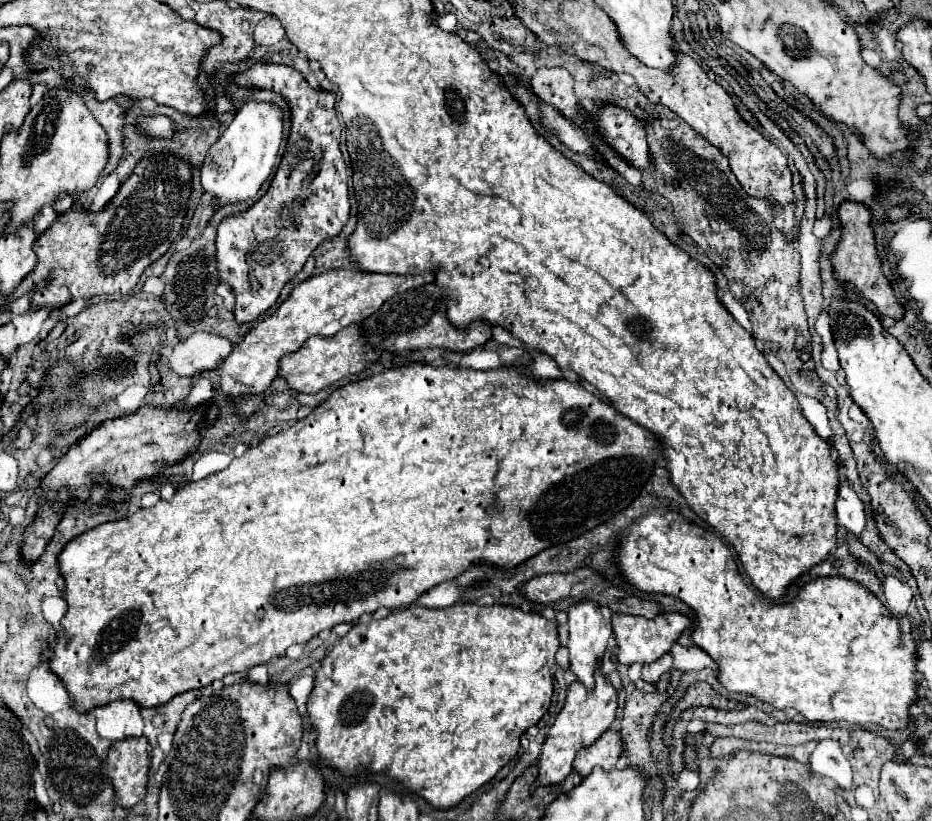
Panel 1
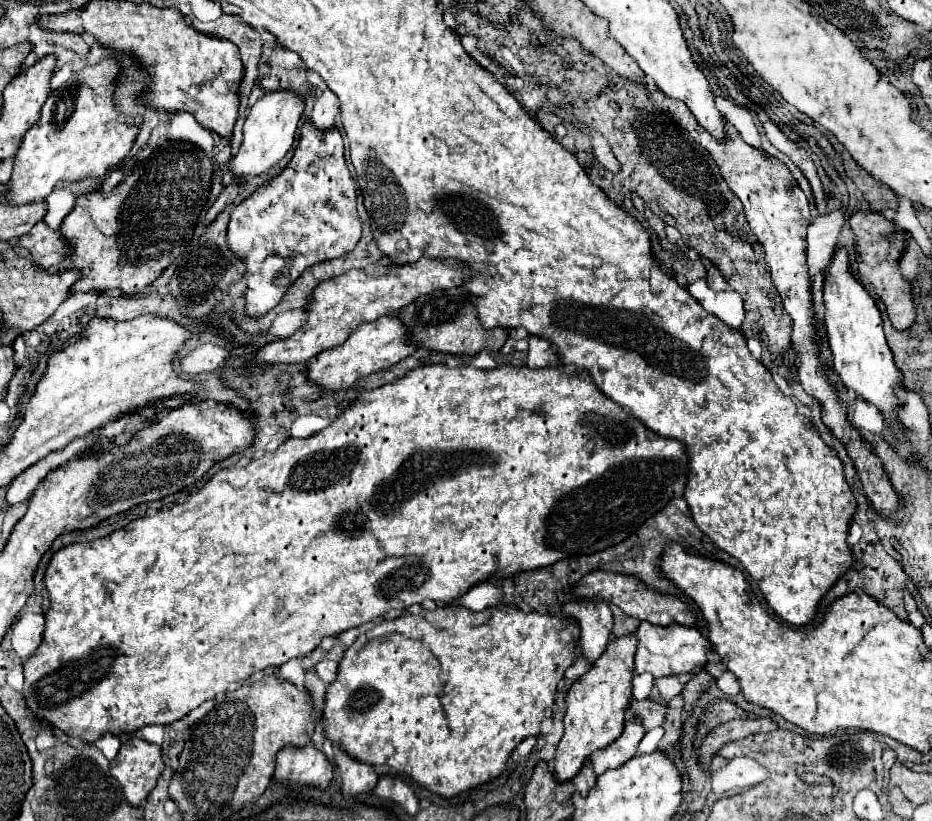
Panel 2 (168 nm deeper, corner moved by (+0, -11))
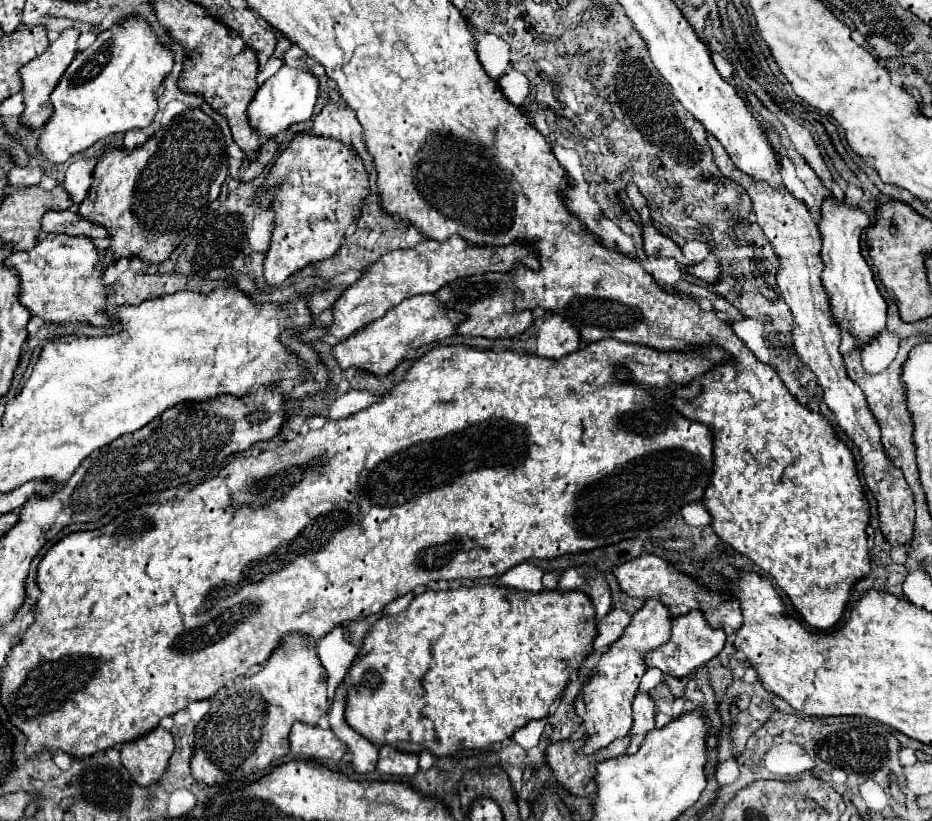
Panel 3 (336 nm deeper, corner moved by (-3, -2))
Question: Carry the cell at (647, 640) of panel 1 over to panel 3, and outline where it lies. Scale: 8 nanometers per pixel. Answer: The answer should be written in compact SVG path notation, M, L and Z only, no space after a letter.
M689 611L687 615L675 617L671 621L671 639L665 645L649 651L645 655L645 665L657 667L663 673L673 675L673 677L685 677L685 675L693 673L695 669L707 665L713 657L717 657L721 653L725 641L727 641L727 635L723 629L711 629L707 625L707 621L703 621L703 613Z

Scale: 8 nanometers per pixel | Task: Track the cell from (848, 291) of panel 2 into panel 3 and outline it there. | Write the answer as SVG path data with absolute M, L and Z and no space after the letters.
M827 199L821 207L823 215L819 221L819 231L821 231L821 259L823 259L823 273L821 281L825 287L825 293L829 297L829 307L831 315L837 325L843 329L849 329L855 339L859 339L859 347L871 341L871 337L877 337L881 329L885 329L885 319L887 319L887 303L881 297L875 281L871 267L861 255L859 247L859 235L861 231L869 225L869 217L859 209L859 207L847 207L845 203L837 203Z

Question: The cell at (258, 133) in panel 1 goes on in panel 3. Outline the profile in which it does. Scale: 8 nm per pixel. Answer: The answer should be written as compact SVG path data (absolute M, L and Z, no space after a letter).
M281 67L271 79L267 79L257 89L253 101L249 103L249 107L247 107L249 125L257 131L257 135L261 139L273 139L279 133L287 131L293 123L311 119L313 107L315 107L315 101L317 101L317 91L319 91L319 83L317 83L315 75L311 75L305 69Z

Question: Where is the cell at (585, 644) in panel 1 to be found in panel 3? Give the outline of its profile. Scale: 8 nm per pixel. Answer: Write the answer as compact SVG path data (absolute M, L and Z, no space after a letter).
M581 565L581 567L567 569L559 579L559 589L561 591L583 591L593 601L597 621L601 621L613 607L611 591L609 591L603 575L595 567Z

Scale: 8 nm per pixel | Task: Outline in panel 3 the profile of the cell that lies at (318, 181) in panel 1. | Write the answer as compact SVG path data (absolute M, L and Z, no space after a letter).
M297 133L293 141L277 155L275 163L271 165L269 175L265 177L265 183L257 189L255 201L259 203L261 197L271 197L269 207L273 211L273 235L271 235L271 245L265 255L263 263L263 279L267 285L281 285L289 275L295 271L319 263L325 259L331 259L337 249L341 247L341 241L345 237L345 231L349 225L357 223L355 219L355 209L363 207L365 197L369 195L367 191L369 179L365 173L363 161L357 157L357 153L345 145L339 139L333 137L321 137L313 133Z

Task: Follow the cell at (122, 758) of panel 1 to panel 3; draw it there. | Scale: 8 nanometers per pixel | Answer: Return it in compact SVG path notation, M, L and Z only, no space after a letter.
M155 727L121 745L121 763L139 787L149 787L163 775L173 749L173 735L163 727Z

